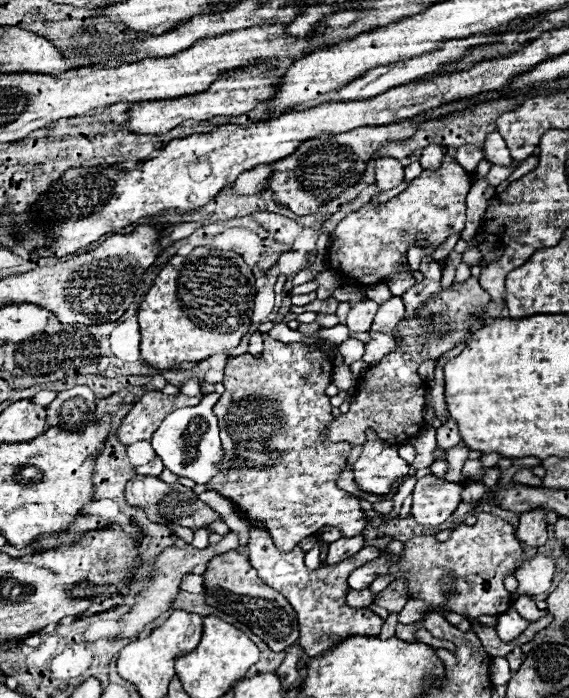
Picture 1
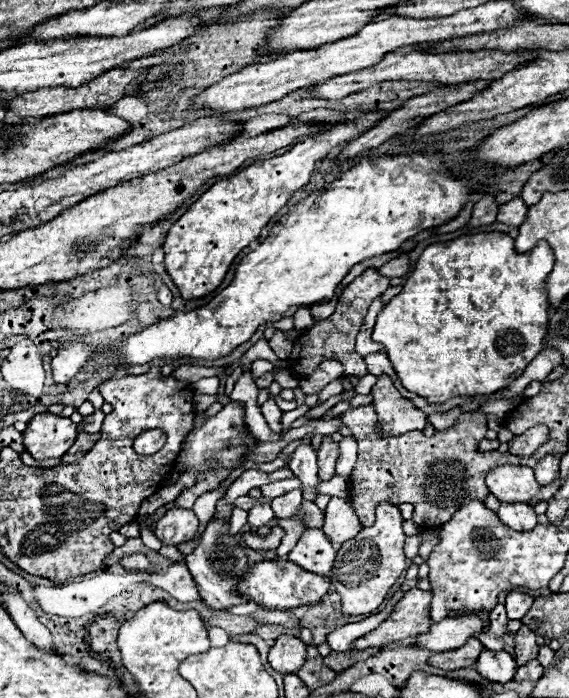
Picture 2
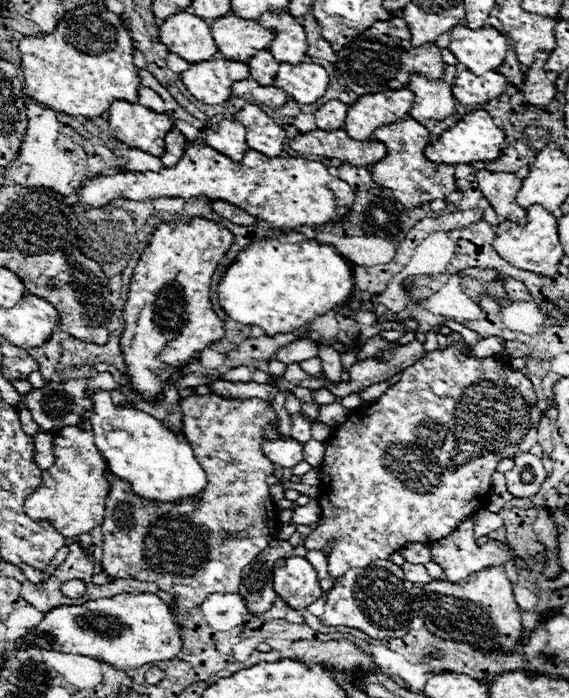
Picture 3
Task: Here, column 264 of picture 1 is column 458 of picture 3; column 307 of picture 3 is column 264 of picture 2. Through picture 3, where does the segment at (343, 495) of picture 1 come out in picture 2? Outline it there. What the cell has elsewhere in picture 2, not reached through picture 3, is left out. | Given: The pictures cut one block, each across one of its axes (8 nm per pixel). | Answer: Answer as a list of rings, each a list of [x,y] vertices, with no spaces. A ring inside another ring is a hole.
[[[272,528],[268,536],[256,536],[256,534],[244,534],[244,542],[254,550],[272,550],[280,544],[284,536],[282,528]]]

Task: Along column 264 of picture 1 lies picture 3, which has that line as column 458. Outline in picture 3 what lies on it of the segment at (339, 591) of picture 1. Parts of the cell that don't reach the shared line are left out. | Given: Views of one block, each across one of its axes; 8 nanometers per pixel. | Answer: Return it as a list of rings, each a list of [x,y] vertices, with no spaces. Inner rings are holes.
[[[475,513],[471,514],[470,518],[458,530],[446,536],[446,538],[436,540],[436,544],[430,544],[430,558],[432,558],[432,562],[436,562],[436,564],[442,566],[444,578],[448,582],[460,582],[460,580],[468,578],[470,574],[480,572],[486,566],[512,564],[516,570],[526,570],[526,568],[530,570],[530,568],[534,568],[534,558],[530,558],[530,556],[528,558],[518,558],[518,556],[512,554],[510,546],[500,546],[496,540],[490,540],[486,546],[476,546],[473,536],[475,515]]]

